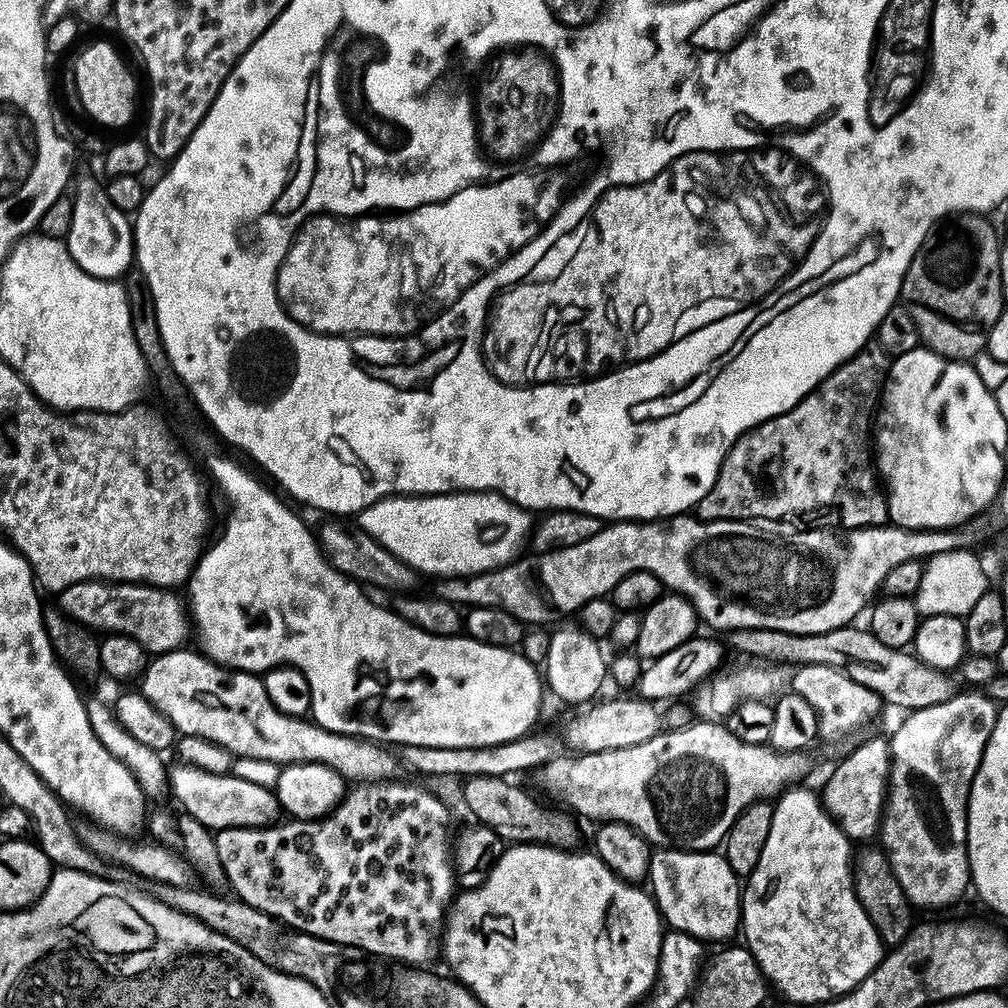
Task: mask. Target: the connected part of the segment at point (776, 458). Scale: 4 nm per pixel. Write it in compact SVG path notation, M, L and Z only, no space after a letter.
M865 346L842 366L838 366L798 406L786 414L778 414L745 436L740 436L726 454L710 494L702 498L694 512L701 520L755 520L780 522L783 516L804 516L808 508L828 508L833 504L840 511L845 529L869 528L889 523L888 502L882 484L868 471L874 468L874 420L868 411L880 403L884 382L888 378L890 357L879 346Z

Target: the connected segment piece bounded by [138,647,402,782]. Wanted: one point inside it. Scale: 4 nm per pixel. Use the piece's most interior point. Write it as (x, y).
(232, 709)

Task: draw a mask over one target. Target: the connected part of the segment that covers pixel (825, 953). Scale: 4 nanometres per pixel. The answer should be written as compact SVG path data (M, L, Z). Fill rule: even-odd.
M792 786L780 793L774 804L774 822L770 822L770 835L766 837L766 846L762 846L762 858L758 858L758 866L747 877L742 888L742 936L752 957L758 962L769 983L781 992L792 1004L820 1004L827 1005L829 1000L835 1000L838 996L845 996L853 992L862 981L873 972L886 955L886 945L880 938L880 931L874 926L870 914L864 909L864 903L860 900L857 881L854 879L854 844L844 833L844 829L833 820L823 799L816 796L804 786Z

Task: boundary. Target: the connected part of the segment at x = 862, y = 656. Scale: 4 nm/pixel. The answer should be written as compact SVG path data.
M849 626L830 630L826 634L790 634L782 630L765 628L733 628L727 633L726 644L736 652L745 652L745 657L760 662L773 662L785 666L821 664L843 668L844 672L862 682L870 690L880 695L885 705L893 704L903 710L924 709L926 706L940 705L956 695L958 685L943 669L934 668L921 662L920 657L902 648L891 648L882 642L867 627Z

